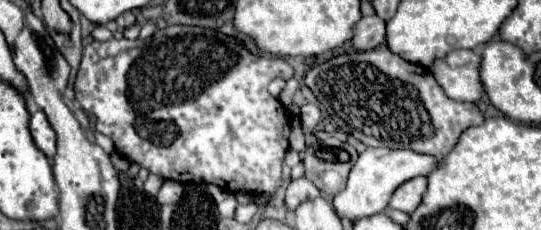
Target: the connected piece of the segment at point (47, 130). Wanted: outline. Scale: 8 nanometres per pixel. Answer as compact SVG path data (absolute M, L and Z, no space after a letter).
M37 110L31 116L31 134L35 144L47 154L47 158L53 158L55 154L55 130L51 128L45 112Z

